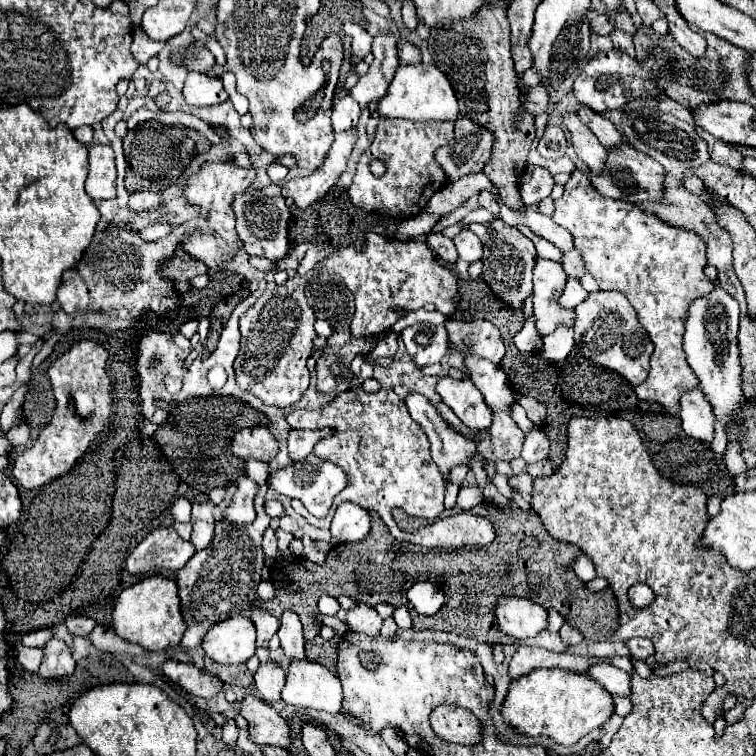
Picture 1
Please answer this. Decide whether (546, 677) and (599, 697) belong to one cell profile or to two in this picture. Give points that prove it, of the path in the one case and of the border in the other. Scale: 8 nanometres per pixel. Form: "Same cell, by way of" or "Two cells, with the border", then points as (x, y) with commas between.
Same cell, by way of (569, 690)

